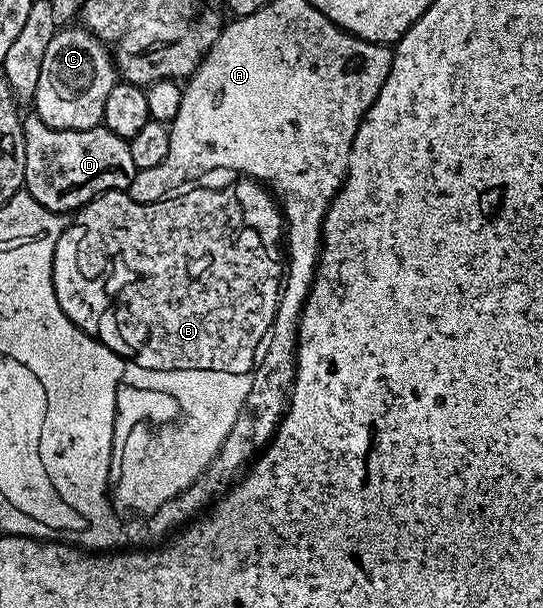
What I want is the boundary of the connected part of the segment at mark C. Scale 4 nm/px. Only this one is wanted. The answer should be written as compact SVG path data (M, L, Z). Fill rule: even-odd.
M77 26L70 30L58 29L51 44L47 44L47 53L43 55L43 72L39 72L39 88L32 100L32 105L37 106L36 117L56 130L86 130L102 125L103 104L107 104L107 96L115 81L115 67L106 43L97 39L90 30Z

